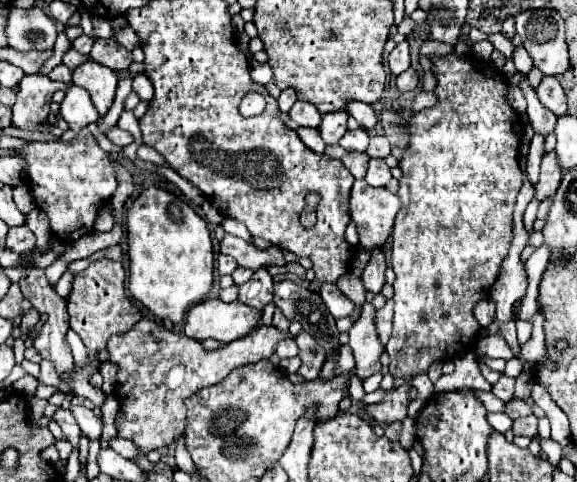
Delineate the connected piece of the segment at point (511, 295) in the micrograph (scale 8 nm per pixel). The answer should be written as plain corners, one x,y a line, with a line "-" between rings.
521,165
521,171
523,171
523,185
521,185
521,191
519,191
517,203
515,203
515,229
513,229
515,237
513,237
513,245
511,245
511,249
509,249
509,257
505,257
503,267
501,267
501,273
499,273
499,277
497,277
497,281
495,281
493,289
491,289
491,299
497,303
497,315
495,315
495,321
487,327
487,335
501,335
499,325
503,325
503,323
507,323
507,321
513,319
511,307
513,307
513,303
515,303
517,299
521,299
521,297
525,295
525,291
527,291
527,275
525,275
525,269
523,269
523,265
521,265
521,261
519,261
519,255
521,255
521,251
529,245
529,233
527,233
525,227
523,227
523,213
525,213
527,203
529,203
531,197
533,197
533,189
535,189
535,187
531,185
531,181
529,181
529,177
527,177
525,165

